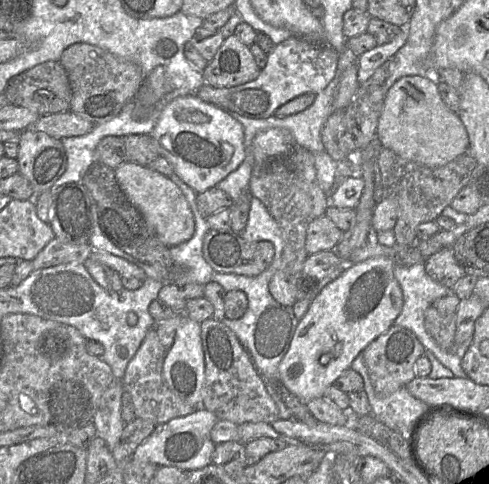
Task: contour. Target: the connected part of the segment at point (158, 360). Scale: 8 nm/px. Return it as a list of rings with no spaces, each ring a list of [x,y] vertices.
[[[155,326],[152,327],[128,363],[121,379],[124,391],[131,396],[136,416],[150,420],[156,425],[165,423],[172,418],[186,416],[197,408],[183,401],[165,383],[162,369],[166,352],[167,349],[161,344]]]

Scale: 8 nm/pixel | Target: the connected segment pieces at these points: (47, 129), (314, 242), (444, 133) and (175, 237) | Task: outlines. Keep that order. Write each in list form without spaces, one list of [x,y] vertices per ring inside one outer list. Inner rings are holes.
[[[69,110],[40,116],[30,128],[61,140],[67,137],[85,135],[93,127],[92,122]]]
[[[325,214],[312,220],[306,231],[305,247],[308,254],[320,251],[334,251],[343,231]]]
[[[404,76],[387,91],[378,120],[376,137],[384,148],[400,157],[430,168],[451,162],[469,147],[464,124],[441,99],[434,76]]]
[[[125,161],[115,169],[115,176],[128,200],[140,211],[160,241],[176,246],[188,241],[195,232],[193,212],[180,188],[165,175],[134,162]]]

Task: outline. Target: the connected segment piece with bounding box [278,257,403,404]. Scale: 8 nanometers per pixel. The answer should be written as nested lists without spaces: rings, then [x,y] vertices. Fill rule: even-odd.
[[[374,257],[348,268],[335,280],[328,283],[311,301],[308,311],[299,320],[290,347],[279,364],[279,380],[283,386],[304,404],[324,397],[326,388],[347,369],[353,360],[378,336],[395,322],[403,307],[403,293],[394,276],[395,260],[389,257]]]

